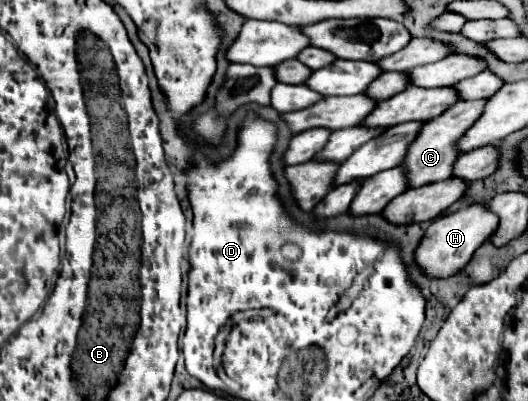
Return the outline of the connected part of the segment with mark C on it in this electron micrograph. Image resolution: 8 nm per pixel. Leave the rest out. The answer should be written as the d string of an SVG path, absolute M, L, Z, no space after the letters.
M460 99L456 105L452 105L448 111L444 111L444 115L424 123L422 131L410 145L410 151L404 159L404 165L408 167L410 187L420 187L426 183L434 183L434 181L452 177L452 163L460 157L460 151L456 151L456 139L460 139L460 135L464 135L464 131L468 131L468 127L472 127L472 123L476 123L476 119L480 117L480 111L484 111L484 103L488 103L488 99L476 99L476 101Z

